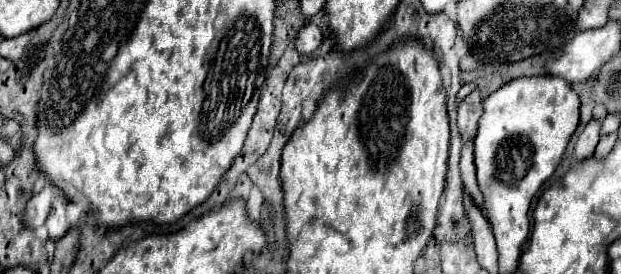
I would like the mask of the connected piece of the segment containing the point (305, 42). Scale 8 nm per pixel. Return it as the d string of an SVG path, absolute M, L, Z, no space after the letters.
M308 23L308 25L304 25L304 27L298 31L296 49L298 49L300 55L310 55L310 53L314 53L314 51L320 47L322 41L324 41L324 37L322 37L320 27L314 25L314 23Z

